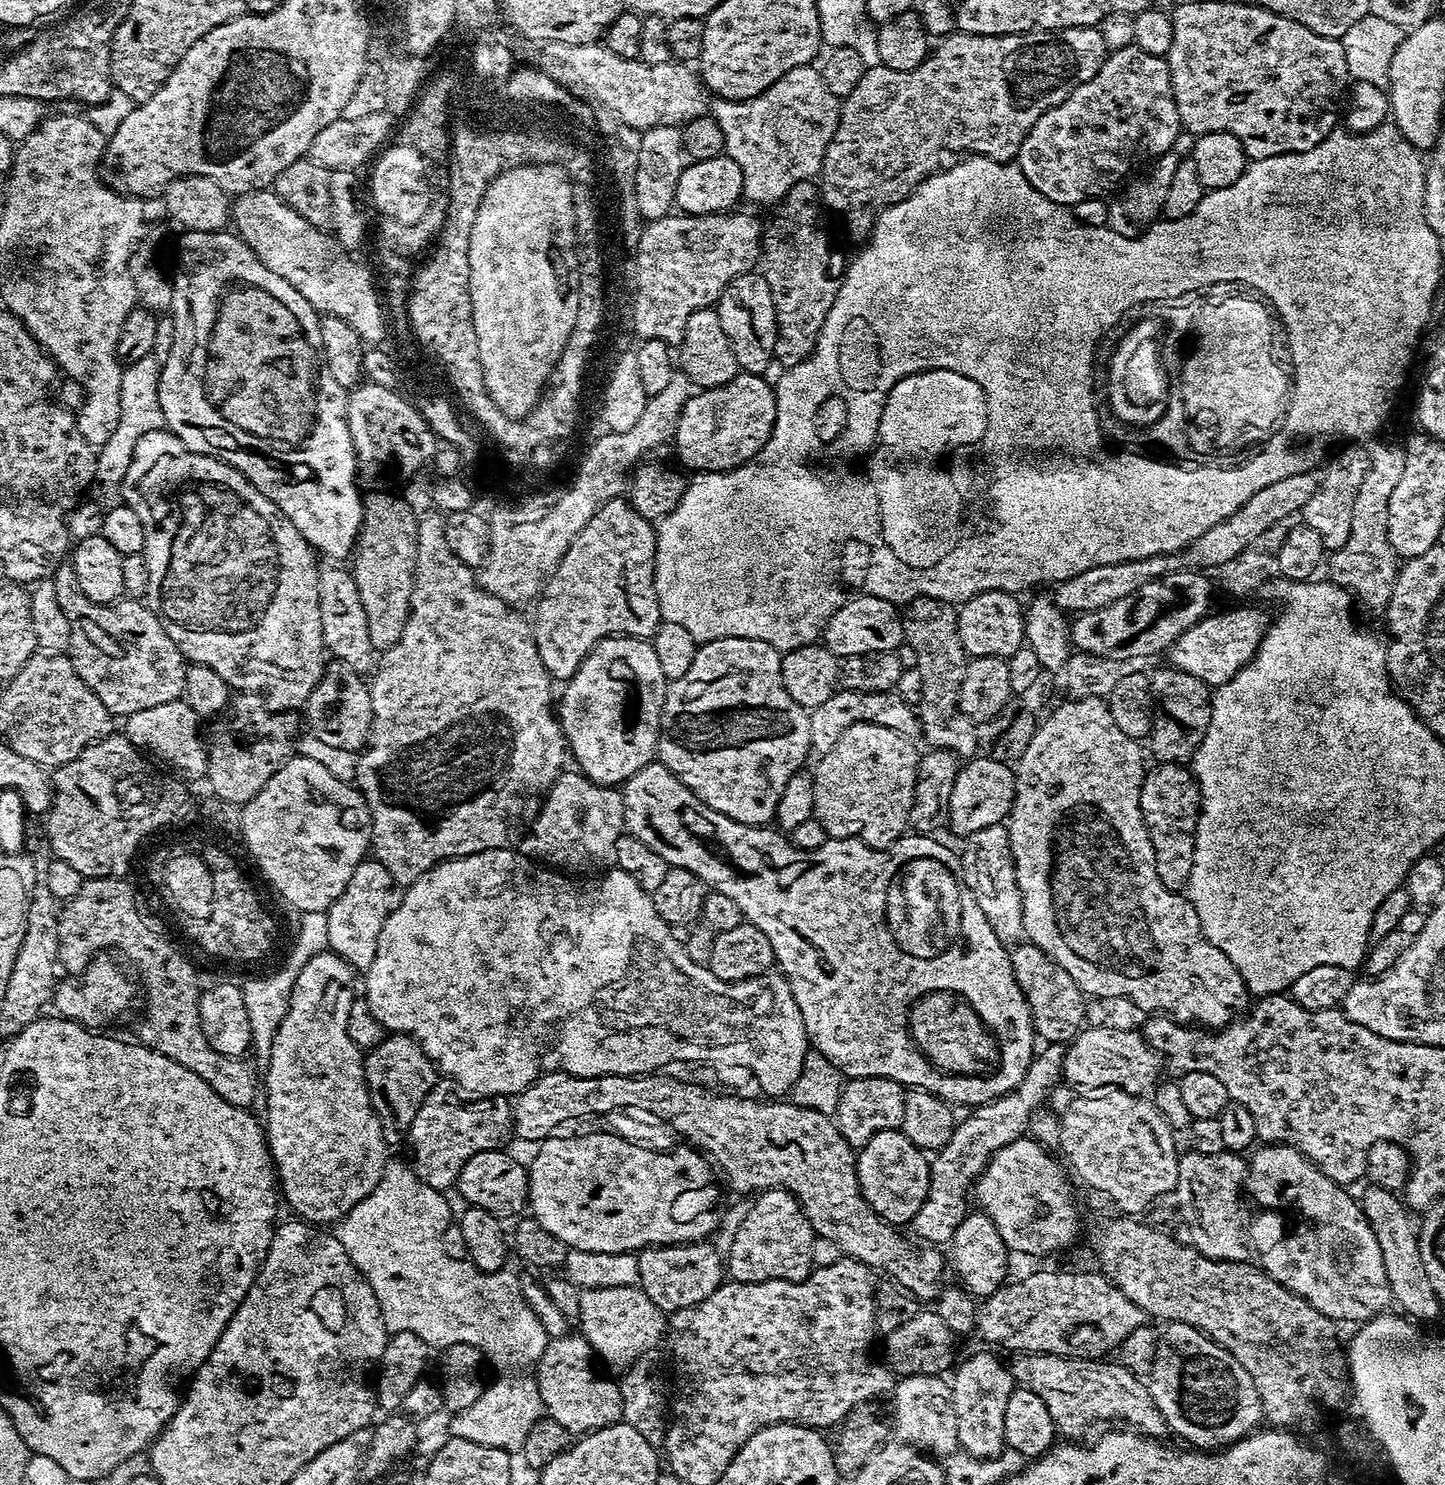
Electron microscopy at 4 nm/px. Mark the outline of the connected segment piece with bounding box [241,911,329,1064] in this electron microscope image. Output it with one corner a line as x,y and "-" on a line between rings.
308,911
301,913
298,917
298,928
292,944
292,948
286,958
284,968
262,978
244,982
241,985
243,990
243,1002
246,1005
246,1014
249,1015
252,1050
256,1052
255,1059
259,1063
267,1063
270,1050
273,1048
274,1034
277,1033
278,1026
285,1018
286,1010
289,1006
289,996
292,993
297,974
311,957
317,956
320,952
329,949
329,939
327,937
328,915
322,911

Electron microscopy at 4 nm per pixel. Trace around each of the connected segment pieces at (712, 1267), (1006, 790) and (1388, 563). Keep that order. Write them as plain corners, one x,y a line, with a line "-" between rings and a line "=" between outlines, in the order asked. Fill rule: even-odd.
712,1242
694,1244
661,1244
645,1248
637,1255
638,1287
647,1294
650,1302
665,1314
691,1310
702,1303
726,1280
726,1264
=
980,754
969,759
954,778
954,790
950,790
947,823
952,823
954,831
965,838
975,831
994,827
1007,821
1016,797
1016,773
1011,767
992,759
991,755
=
1376,444
1368,448
1370,458
1370,470
1366,470
1366,478
1362,487
1358,489
1358,498
1354,502
1354,518
1350,522
1350,538
1346,538
1346,546
1342,546
1337,552
1331,553
1327,561
1327,575
1332,583
1347,588
1357,601
1360,600
1372,612
1387,613
1388,603
1392,597
1392,591
1396,585
1396,573
1398,571
1398,557
1390,546
1390,534
1386,530
1386,518
1390,510
1390,494
1394,494
1398,482
1402,478
1402,470
1406,470
1406,454
1403,447
1395,448
1392,444

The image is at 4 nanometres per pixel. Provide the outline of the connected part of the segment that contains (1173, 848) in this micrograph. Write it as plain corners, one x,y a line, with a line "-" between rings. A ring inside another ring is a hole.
1161,764
1149,767
1142,782
1142,818
1154,846
1154,866
1162,886
1171,892
1187,889
1190,870
1194,870
1194,842
1200,817
1200,784
1191,767
1183,764

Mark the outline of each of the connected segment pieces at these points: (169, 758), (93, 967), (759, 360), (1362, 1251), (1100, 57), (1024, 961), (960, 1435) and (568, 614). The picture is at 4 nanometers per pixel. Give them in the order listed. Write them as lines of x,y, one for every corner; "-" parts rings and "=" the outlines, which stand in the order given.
182,698
174,702
162,702
162,706
138,710
138,714
127,716
123,724
123,735
128,737
135,748
147,750
161,765
169,764
164,766
179,774
185,781
191,782
199,776
201,779
207,773
208,749
205,737
200,737
201,721
=
96,954
88,964
88,969
77,980
69,984
61,983
55,990
55,1003
61,1004
58,1009
61,1017
74,1020
77,1024
83,1024
89,1030
104,1030
107,1024
120,1020
132,1008
136,996
138,1000
138,988
126,973
120,969
120,964
108,954
=
753,270
735,276
724,287
714,307
722,322
722,330
726,330
726,338
730,338
737,369
740,372
767,373
767,368
773,367
774,364
776,311
774,298
770,298
770,286
766,286
766,278
763,274
=
1274,1143
1260,1147
1251,1153
1252,1161
1248,1164
1249,1184
1254,1188
1278,1186
1284,1194
1278,1200
1262,1199
1260,1204
1265,1212
1258,1213
1248,1228
1247,1239
1250,1241
1251,1251
1260,1255
1258,1264
1262,1271
1295,1296
1301,1296
1310,1302
1316,1310
1326,1314
1326,1318
1331,1320
1363,1322
1387,1313
1388,1304
1393,1303
1393,1298
1390,1282
1386,1278
1386,1262
1382,1262
1378,1238
1374,1238
1363,1207
1357,1201
1355,1204
1346,1189
1339,1188
1329,1173
1321,1172
1298,1149
1290,1148
1287,1144
=
1099,27
1020,32
1001,36
975,36
956,30
945,35
937,44
940,45
937,48
935,45
929,51
928,57
918,66
914,66
914,70
894,70
883,66
865,70
862,74
862,82
858,82
858,86
854,86
854,90
850,90
850,94
843,97
840,106
840,121
834,130
834,138
830,142
830,146
826,146
824,165
820,167
818,184
823,207
827,211
829,208
830,211
837,212
856,232
862,231
863,228
864,231
871,229
876,217
884,209
902,202
924,181
925,176
930,176
937,171
942,164
940,152
960,152
956,154
985,156
1003,164
1015,161
1026,134
1030,134
1030,126
1034,126
1034,122
1038,122
1038,118
1042,118
1042,114
1046,114
1046,110
1061,104
1082,82
1090,82
1090,78
1094,78
1098,74
1098,70
1110,55
1110,49
1104,41
=
1031,942
1011,949
1012,973
1022,990
1032,1015
1032,1030
1041,1041
1067,1045
1076,1039
1086,1024
1086,997
1080,988
1045,952
=
988,1352
966,1359
950,1378
951,1402
954,1406
957,1445
971,1457
994,1460
1005,1449
1005,1414
1010,1394
1016,1387
1011,1369
=
627,499
621,502
620,512
604,512
604,516
594,514
596,520
590,518
589,524
581,530
584,536
578,533
572,540
538,596
540,605
536,608
536,620
534,616
538,658
542,658
542,666
546,666
549,676
556,682
567,682
598,641
607,636
650,638
662,623
658,594
654,590
656,528
653,521
642,518

